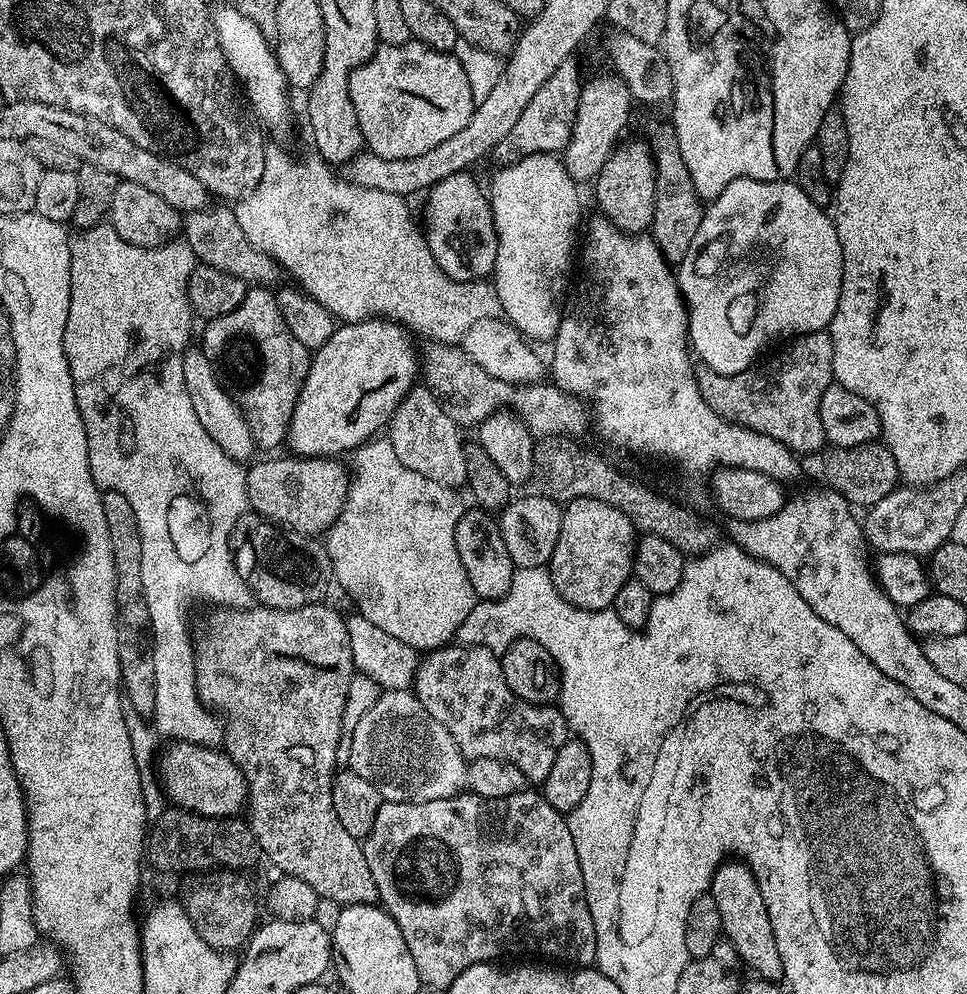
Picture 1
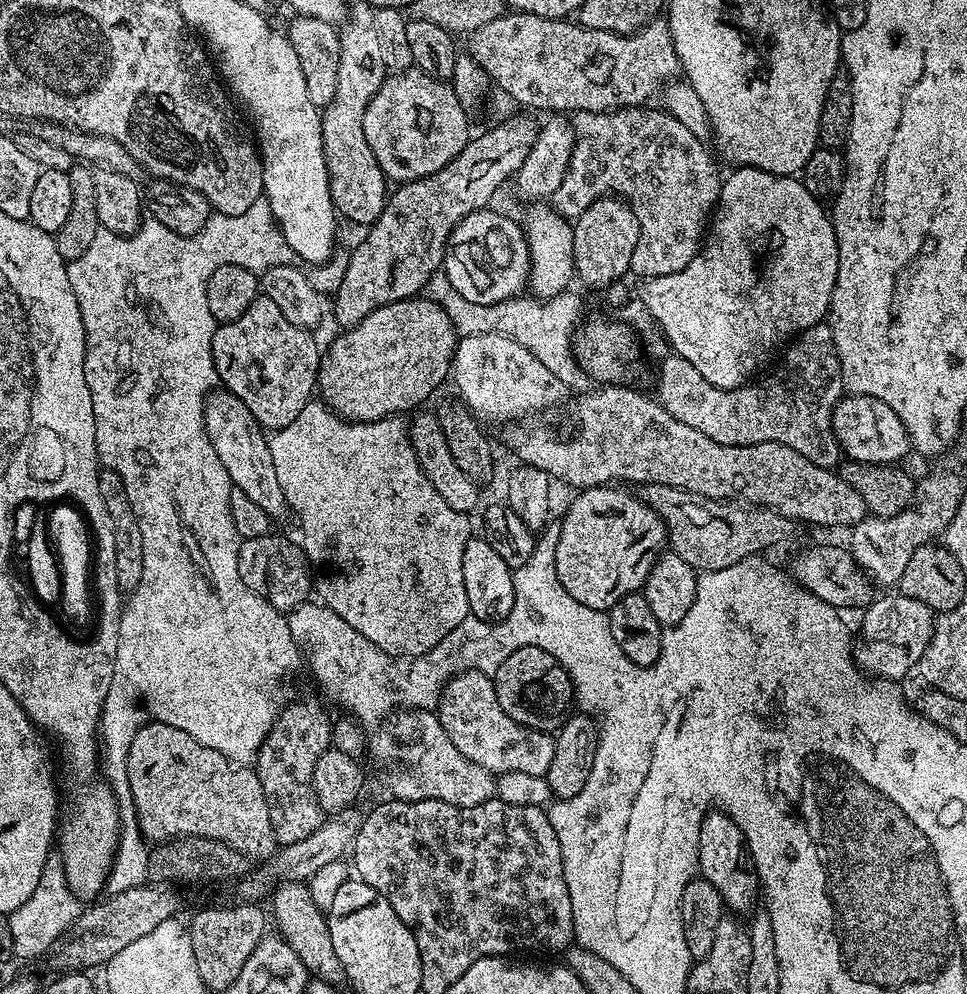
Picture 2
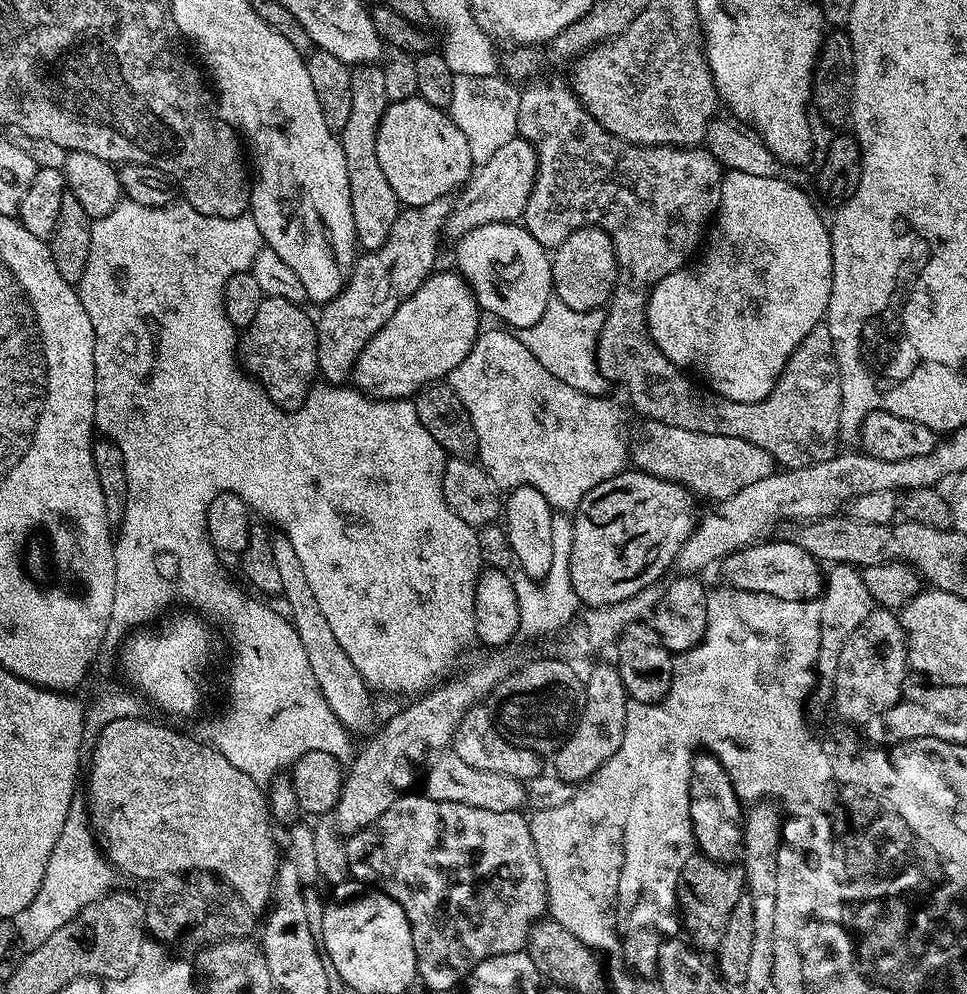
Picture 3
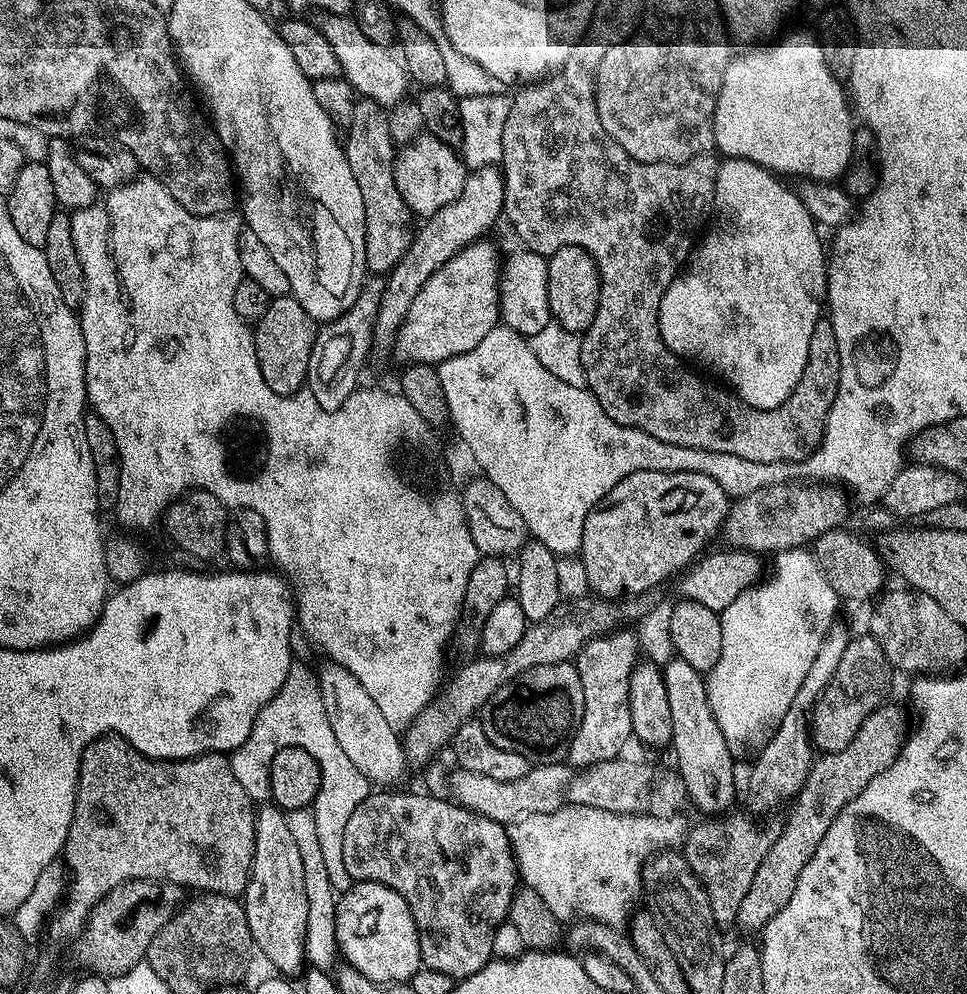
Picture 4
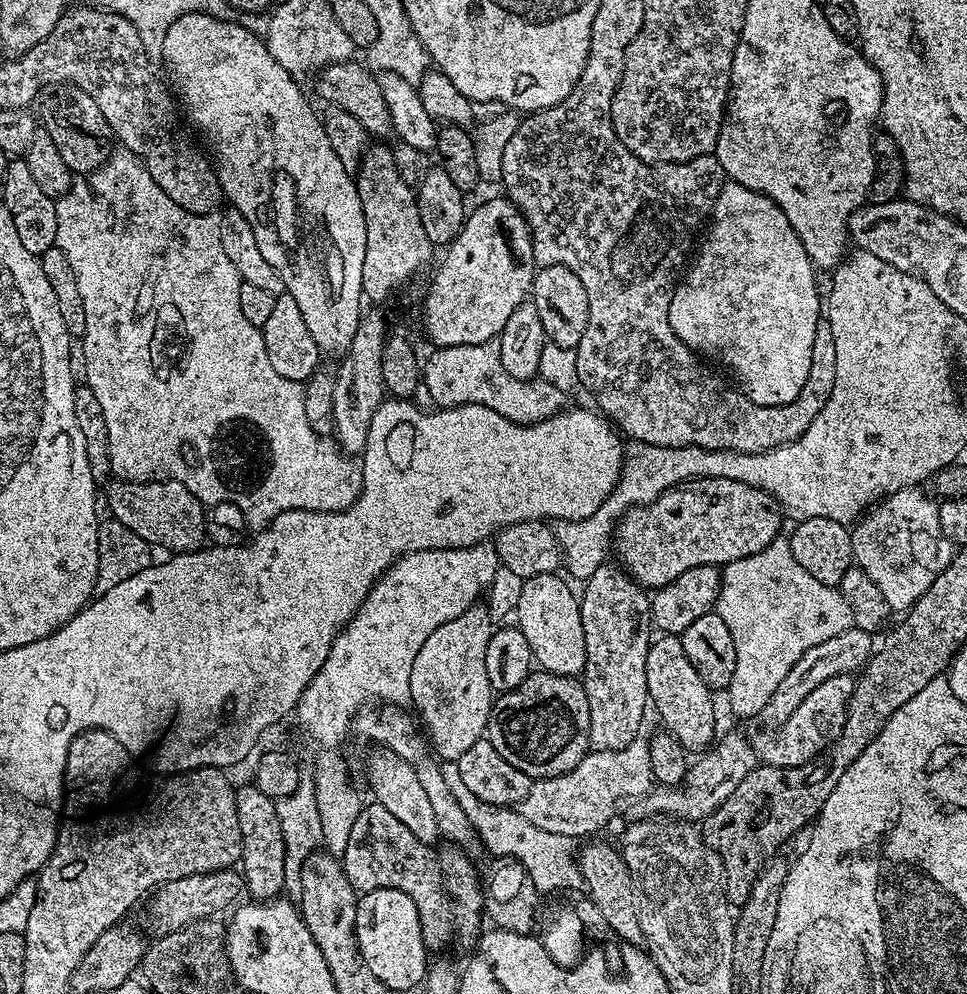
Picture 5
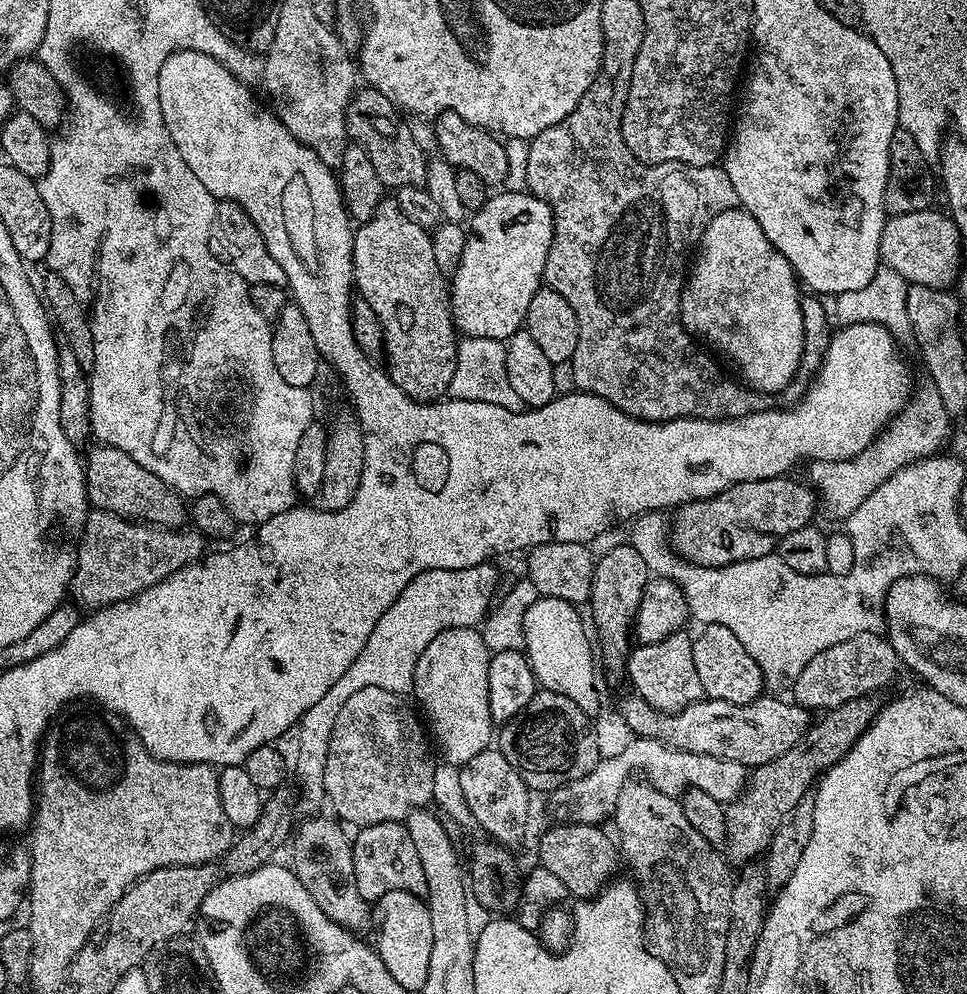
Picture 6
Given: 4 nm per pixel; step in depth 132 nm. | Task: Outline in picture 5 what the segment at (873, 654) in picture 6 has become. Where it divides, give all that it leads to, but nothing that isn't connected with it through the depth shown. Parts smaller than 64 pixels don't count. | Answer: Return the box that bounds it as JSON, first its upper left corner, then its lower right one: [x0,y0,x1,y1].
[759,626,874,726]

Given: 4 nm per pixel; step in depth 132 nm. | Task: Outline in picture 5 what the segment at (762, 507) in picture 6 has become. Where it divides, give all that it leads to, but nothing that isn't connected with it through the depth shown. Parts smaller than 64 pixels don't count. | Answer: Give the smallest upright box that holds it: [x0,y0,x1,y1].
[614,477,786,590]

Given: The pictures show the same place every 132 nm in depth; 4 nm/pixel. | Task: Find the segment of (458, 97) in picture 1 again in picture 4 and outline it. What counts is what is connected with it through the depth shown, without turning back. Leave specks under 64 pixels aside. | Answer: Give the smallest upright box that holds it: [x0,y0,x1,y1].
[394,134,469,218]

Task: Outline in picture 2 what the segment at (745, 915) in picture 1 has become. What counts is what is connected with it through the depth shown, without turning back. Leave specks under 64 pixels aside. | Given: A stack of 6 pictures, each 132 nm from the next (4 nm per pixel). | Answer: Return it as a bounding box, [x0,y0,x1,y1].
[698,810,762,914]

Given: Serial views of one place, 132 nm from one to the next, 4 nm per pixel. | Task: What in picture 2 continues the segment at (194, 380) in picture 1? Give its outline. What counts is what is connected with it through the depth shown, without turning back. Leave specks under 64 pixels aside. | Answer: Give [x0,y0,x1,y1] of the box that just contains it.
[204,390,290,522]

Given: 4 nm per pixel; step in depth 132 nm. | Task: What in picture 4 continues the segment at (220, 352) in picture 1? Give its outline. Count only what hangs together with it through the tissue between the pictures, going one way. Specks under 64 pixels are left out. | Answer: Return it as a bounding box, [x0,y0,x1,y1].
[254,294,317,396]

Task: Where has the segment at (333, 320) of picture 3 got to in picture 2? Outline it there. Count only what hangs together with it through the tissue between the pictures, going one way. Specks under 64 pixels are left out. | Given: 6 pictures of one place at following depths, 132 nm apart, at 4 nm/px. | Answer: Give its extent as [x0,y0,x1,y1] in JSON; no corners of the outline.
[330,116,537,330]

